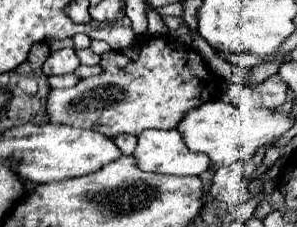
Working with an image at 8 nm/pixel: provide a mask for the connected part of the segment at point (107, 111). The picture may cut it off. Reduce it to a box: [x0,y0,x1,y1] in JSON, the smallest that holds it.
[46,38,220,138]

